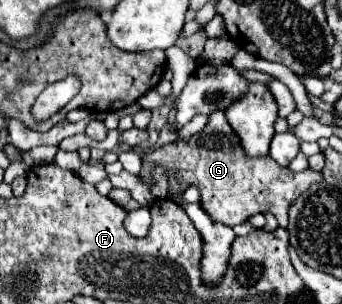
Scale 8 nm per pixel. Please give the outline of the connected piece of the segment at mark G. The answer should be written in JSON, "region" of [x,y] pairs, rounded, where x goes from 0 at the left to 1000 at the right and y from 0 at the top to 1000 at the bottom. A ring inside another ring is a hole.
{"region":[[[632,365],[632,378],[614,378],[602,418],[585,438],[573,438],[561,457],[538,470],[520,470],[520,464],[491,470],[456,490],[450,503],[427,510],[409,582],[433,602],[444,602],[444,582],[439,582],[444,536],[485,543],[497,569],[497,635],[520,622],[538,628],[550,609],[573,609],[591,635],[596,694],[626,727],[649,727],[673,747],[719,734],[749,701],[772,701],[772,707],[795,701],[813,720],[813,740],[836,747],[842,740],[842,681],[854,674],[854,661],[889,622],[901,622],[906,602],[936,595],[930,563],[895,556],[883,569],[854,569],[848,556],[807,543],[795,516],[725,523],[713,497],[702,497],[702,470],[684,451],[684,431],[661,398],[655,365]],[[749,582],[754,582],[754,615],[749,615]]]}

